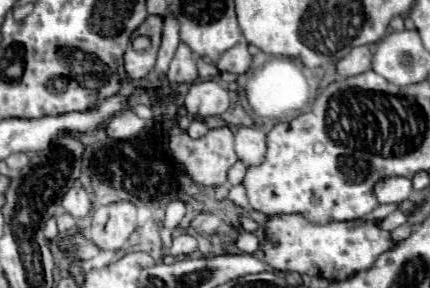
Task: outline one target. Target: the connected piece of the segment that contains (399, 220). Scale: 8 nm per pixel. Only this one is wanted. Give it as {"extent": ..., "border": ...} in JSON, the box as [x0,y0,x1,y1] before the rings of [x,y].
{"extent":[379,210,407,232],"border":[[[395,210],[393,214],[389,214],[379,226],[383,228],[383,230],[387,230],[387,232],[391,232],[393,228],[397,228],[397,226],[401,226],[401,224],[405,224],[405,220],[407,220],[407,216],[403,214],[403,212],[399,212],[399,210]]]}

